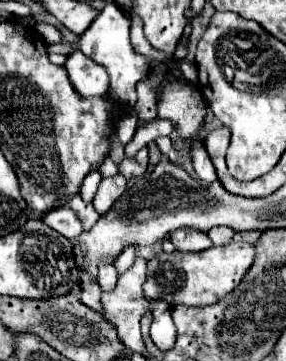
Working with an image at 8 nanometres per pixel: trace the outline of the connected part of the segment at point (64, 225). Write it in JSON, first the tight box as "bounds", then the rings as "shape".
{"bounds":[43,207,83,239],"shape":[[[63,207],[61,213],[47,213],[43,217],[43,221],[55,229],[57,233],[61,233],[67,239],[75,239],[79,233],[83,233],[83,223],[77,217],[77,213],[73,213],[69,207]]]}

